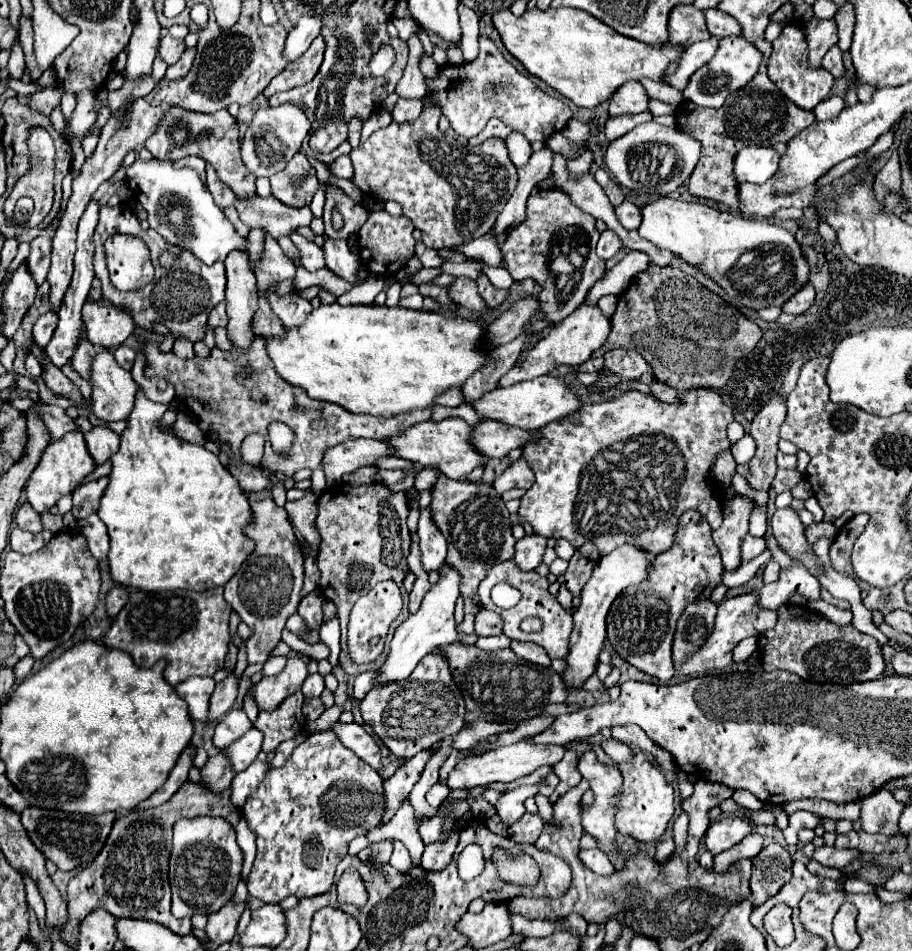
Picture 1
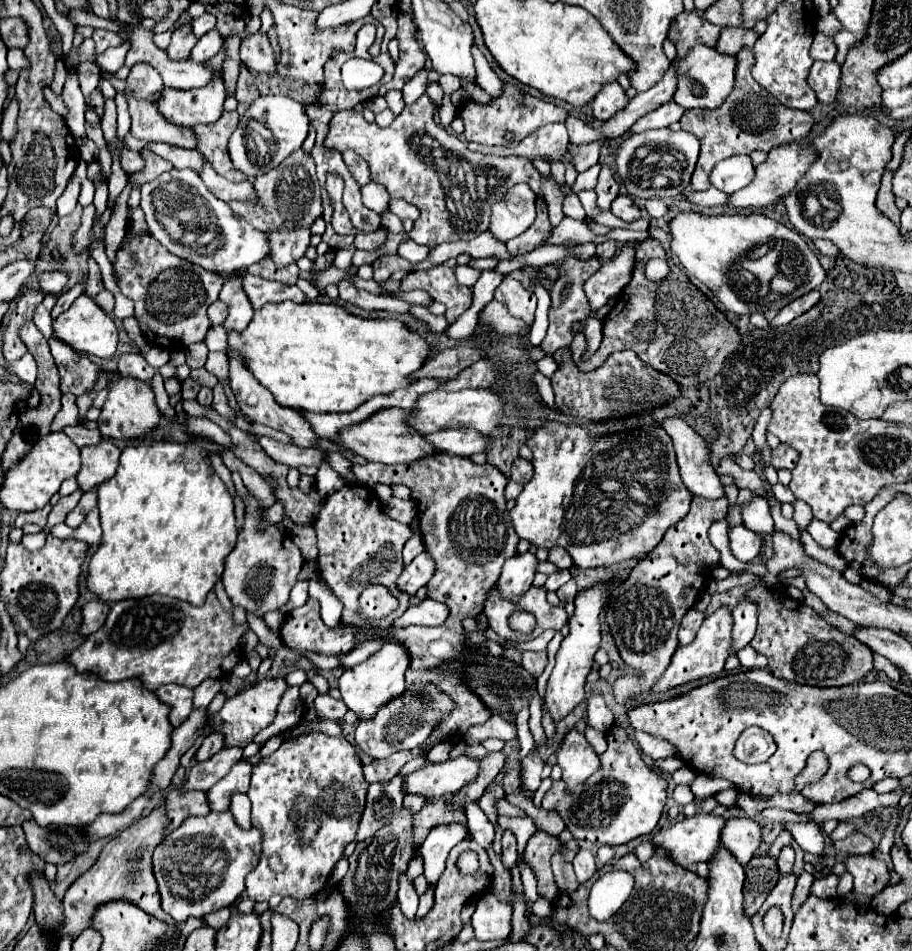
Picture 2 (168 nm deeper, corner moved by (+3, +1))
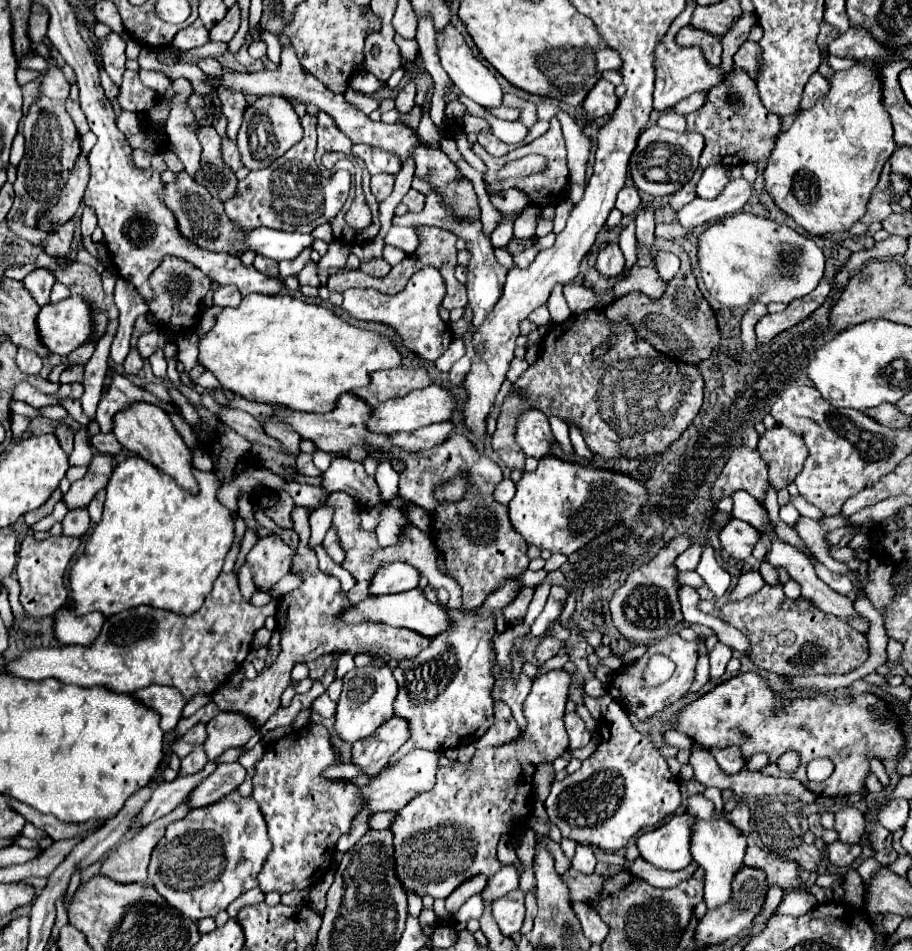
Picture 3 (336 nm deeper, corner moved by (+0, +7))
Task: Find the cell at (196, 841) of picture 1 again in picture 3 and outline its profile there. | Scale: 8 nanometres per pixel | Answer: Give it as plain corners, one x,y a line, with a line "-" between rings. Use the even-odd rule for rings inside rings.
230,792
216,804
190,810
182,820
166,828
164,838
158,842
158,846
152,852
148,884
154,886
158,894
176,910
180,910
186,918
198,922
200,918
216,916
218,912
226,910
230,902
234,902
246,890
258,886
256,876
264,866
270,850
272,850
272,842
268,838
264,816
256,800
252,796
244,798
240,796
240,792

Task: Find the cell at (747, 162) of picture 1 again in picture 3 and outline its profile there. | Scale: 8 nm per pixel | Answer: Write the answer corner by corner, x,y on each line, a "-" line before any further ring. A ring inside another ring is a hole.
722,162
708,166
696,186
696,196
704,198
704,200
716,198
722,192
724,184
728,184
728,174
730,174
730,166
722,164

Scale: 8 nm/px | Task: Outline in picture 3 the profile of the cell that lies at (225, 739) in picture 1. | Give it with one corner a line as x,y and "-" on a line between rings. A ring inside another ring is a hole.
196,746
186,758
182,758
178,776
190,776
190,774
196,774
196,772
200,772
200,770
206,766
206,762
208,762
208,758
204,756
202,746

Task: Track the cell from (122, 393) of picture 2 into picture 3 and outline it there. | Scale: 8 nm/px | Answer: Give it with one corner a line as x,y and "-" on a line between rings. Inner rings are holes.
146,402
132,404
128,410
116,414
114,436
120,440
120,444
126,450
134,452
138,458
150,462
154,468
158,468
160,472
174,478
184,490
188,490
192,494
198,492
198,484
196,484
196,478
192,474
192,452
184,444
182,436
176,432
170,416
164,410
160,410
152,404
146,404

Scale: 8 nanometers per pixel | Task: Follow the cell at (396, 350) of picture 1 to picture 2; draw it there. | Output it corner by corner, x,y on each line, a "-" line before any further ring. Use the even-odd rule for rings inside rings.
327,302
265,304
261,310
255,310
247,330
229,334
229,348
241,352
249,370
269,388
281,406
309,412
351,412
373,396
389,396
397,388
407,388
413,382
409,376
431,356
429,342
409,330
405,322
393,318
359,318
349,314
343,306

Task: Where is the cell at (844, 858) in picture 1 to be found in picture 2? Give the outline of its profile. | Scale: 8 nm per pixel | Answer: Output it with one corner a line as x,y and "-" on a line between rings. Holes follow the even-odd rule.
861,854
861,856
845,856
843,864
847,866
847,872
855,878
855,892
865,896
875,896
887,886
889,872
881,858
873,854

